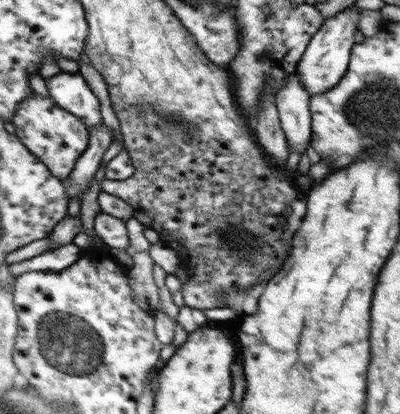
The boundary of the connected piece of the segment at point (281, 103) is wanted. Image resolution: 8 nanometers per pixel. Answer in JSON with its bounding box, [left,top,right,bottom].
[276,74,312,152]

